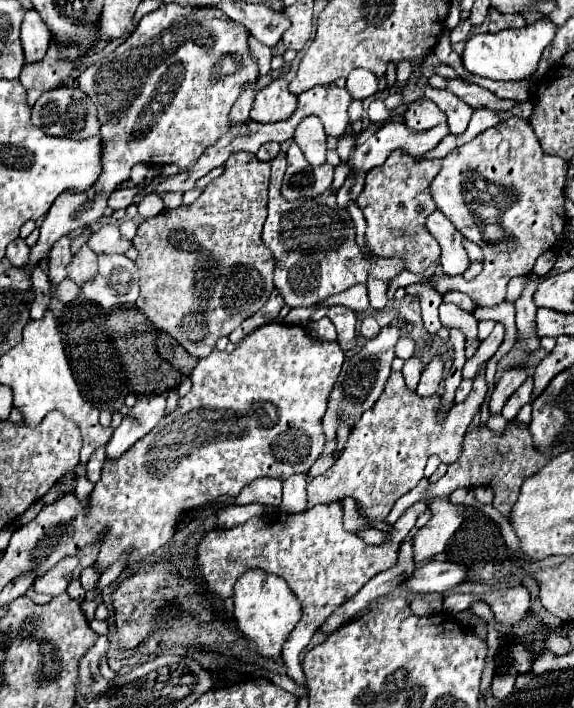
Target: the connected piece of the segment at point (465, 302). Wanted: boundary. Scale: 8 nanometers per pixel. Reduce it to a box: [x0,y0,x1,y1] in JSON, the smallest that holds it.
[445,291,478,312]

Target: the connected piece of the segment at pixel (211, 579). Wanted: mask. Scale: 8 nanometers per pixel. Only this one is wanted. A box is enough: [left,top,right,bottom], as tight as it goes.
[197,502,429,684]

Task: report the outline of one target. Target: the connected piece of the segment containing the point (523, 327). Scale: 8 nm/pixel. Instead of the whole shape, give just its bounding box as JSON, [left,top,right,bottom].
[515,274,539,352]

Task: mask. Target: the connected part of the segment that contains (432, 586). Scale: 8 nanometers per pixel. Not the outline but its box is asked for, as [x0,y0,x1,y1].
[405,562,467,594]

